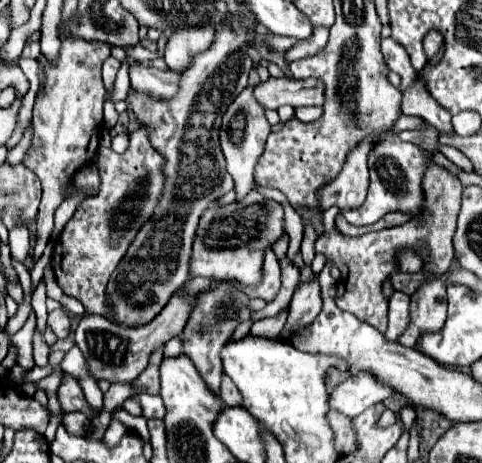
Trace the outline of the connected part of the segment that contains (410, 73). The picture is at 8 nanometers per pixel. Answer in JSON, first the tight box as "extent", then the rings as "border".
{"extent":[382,37,418,91],"border":[[[388,37],[388,39],[382,39],[382,53],[384,53],[384,59],[386,59],[390,71],[400,75],[400,79],[402,79],[400,89],[402,91],[410,89],[414,85],[418,73],[410,65],[410,57],[408,57],[406,49],[402,49],[402,45],[398,45],[394,39]]]}

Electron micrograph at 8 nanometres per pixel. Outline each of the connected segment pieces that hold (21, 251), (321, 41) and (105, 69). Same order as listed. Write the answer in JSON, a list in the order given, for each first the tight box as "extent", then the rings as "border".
[{"extent":[10,227,30,263],"border":[[[16,227],[10,229],[10,255],[14,261],[24,263],[30,251],[30,237],[28,237],[28,229],[26,227]]]},{"extent":[284,31,328,63],"border":[[[314,31],[312,37],[304,39],[304,41],[298,41],[292,49],[288,49],[284,53],[284,59],[288,63],[292,63],[294,59],[304,59],[304,57],[310,57],[310,55],[316,55],[328,41],[328,31]]]},{"extent":[102,57,120,92],"border":[[[108,57],[102,65],[102,79],[107,92],[111,92],[113,89],[118,69],[120,69],[120,61],[116,61],[114,57]]]}]

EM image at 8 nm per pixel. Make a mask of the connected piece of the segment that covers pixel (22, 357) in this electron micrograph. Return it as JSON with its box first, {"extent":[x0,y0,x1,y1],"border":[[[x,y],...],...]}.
{"extent":[12,313,36,371],"border":[[[30,313],[26,325],[12,337],[12,345],[18,345],[18,363],[26,371],[30,371],[36,365],[34,359],[32,359],[32,337],[34,337],[34,329],[36,329],[36,317],[34,317],[34,313]]]}

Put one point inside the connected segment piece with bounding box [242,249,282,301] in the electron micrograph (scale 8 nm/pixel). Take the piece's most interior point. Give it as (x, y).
(271, 284)

